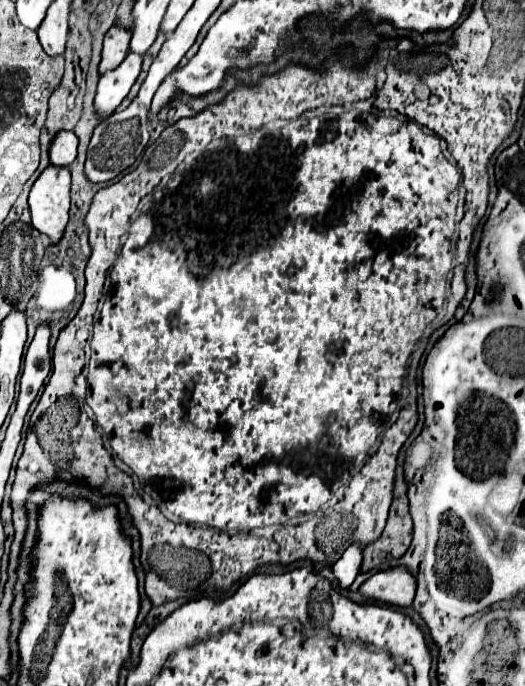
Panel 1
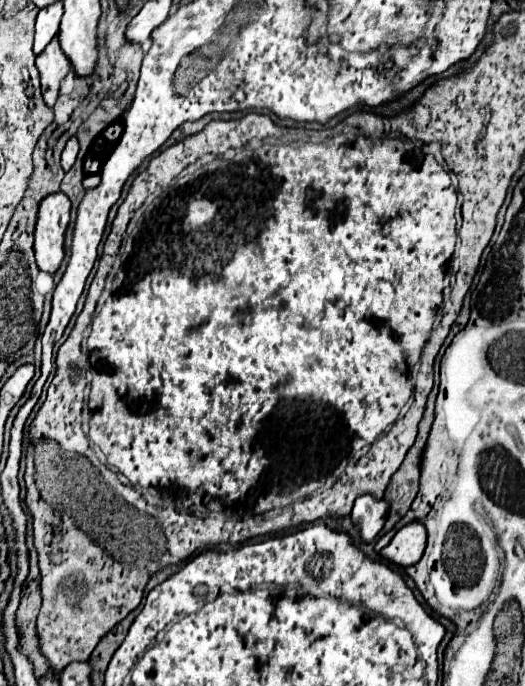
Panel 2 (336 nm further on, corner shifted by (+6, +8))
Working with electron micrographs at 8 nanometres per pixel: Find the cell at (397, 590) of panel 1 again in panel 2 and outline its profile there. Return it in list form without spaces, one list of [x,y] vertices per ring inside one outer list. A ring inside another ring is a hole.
[[[413,522],[413,524],[407,524],[405,528],[401,528],[395,538],[389,542],[389,546],[385,546],[381,550],[381,554],[397,564],[397,566],[413,566],[421,560],[423,556],[423,550],[425,550],[425,526],[419,524],[419,522]]]

